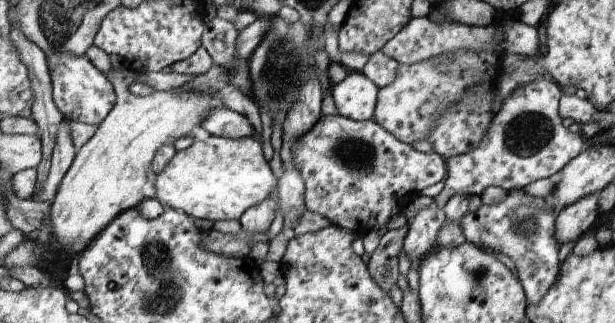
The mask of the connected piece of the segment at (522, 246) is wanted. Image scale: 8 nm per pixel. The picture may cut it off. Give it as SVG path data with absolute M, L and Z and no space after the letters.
M522 189L509 191L507 198L500 203L481 204L475 213L463 216L460 224L467 241L480 246L481 249L503 252L514 261L517 275L527 294L527 302L529 305L537 305L556 283L560 273L560 247L555 236L557 213L549 201L535 199Z

